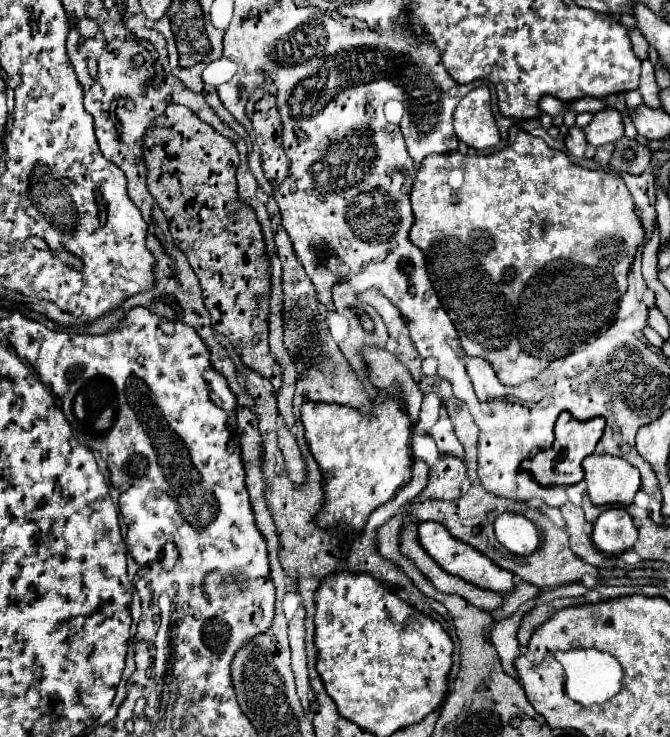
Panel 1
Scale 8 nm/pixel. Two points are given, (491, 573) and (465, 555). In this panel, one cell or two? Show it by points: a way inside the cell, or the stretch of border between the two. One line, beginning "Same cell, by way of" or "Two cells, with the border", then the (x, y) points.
Same cell, by way of (490, 570)

